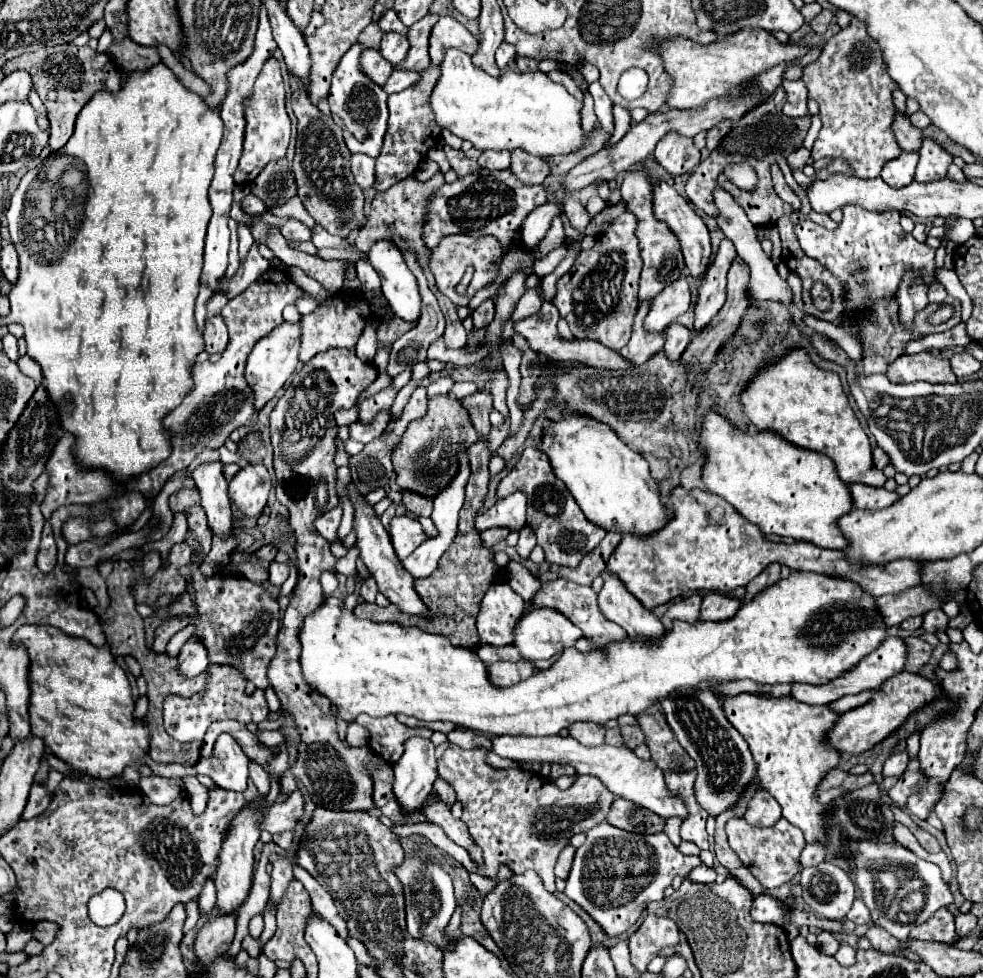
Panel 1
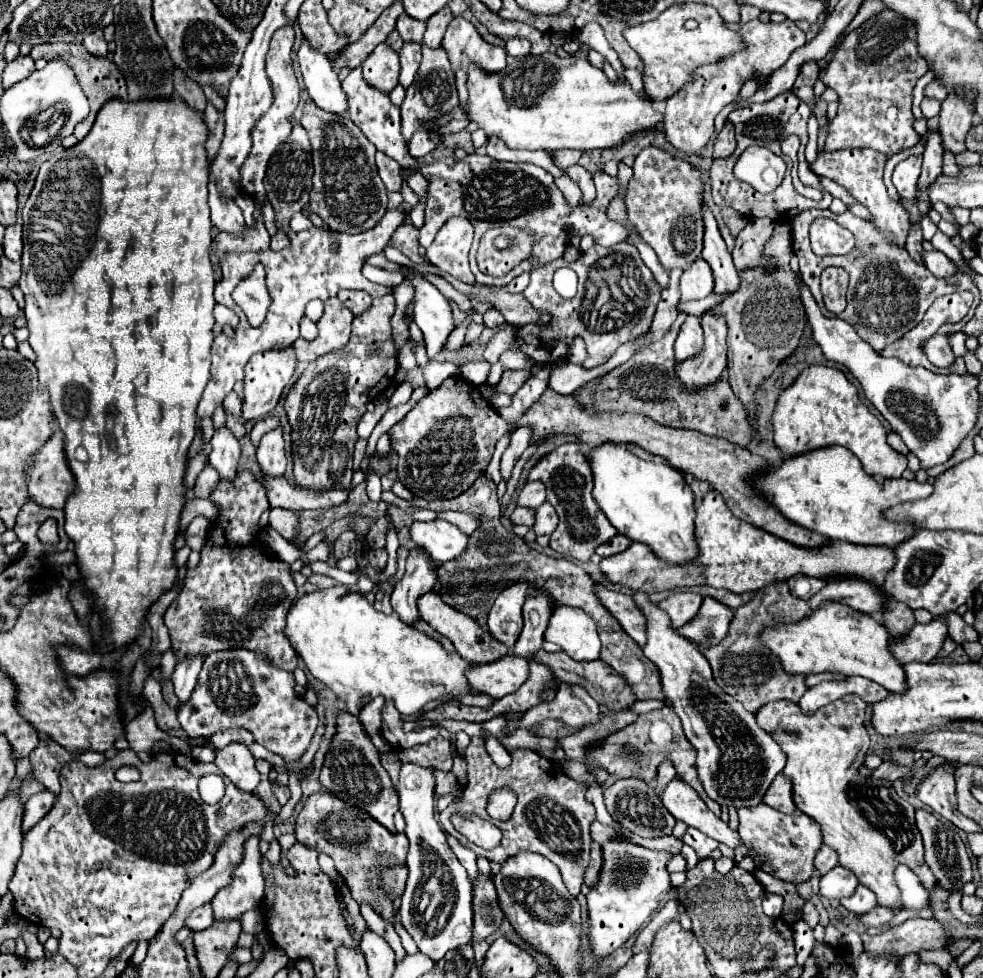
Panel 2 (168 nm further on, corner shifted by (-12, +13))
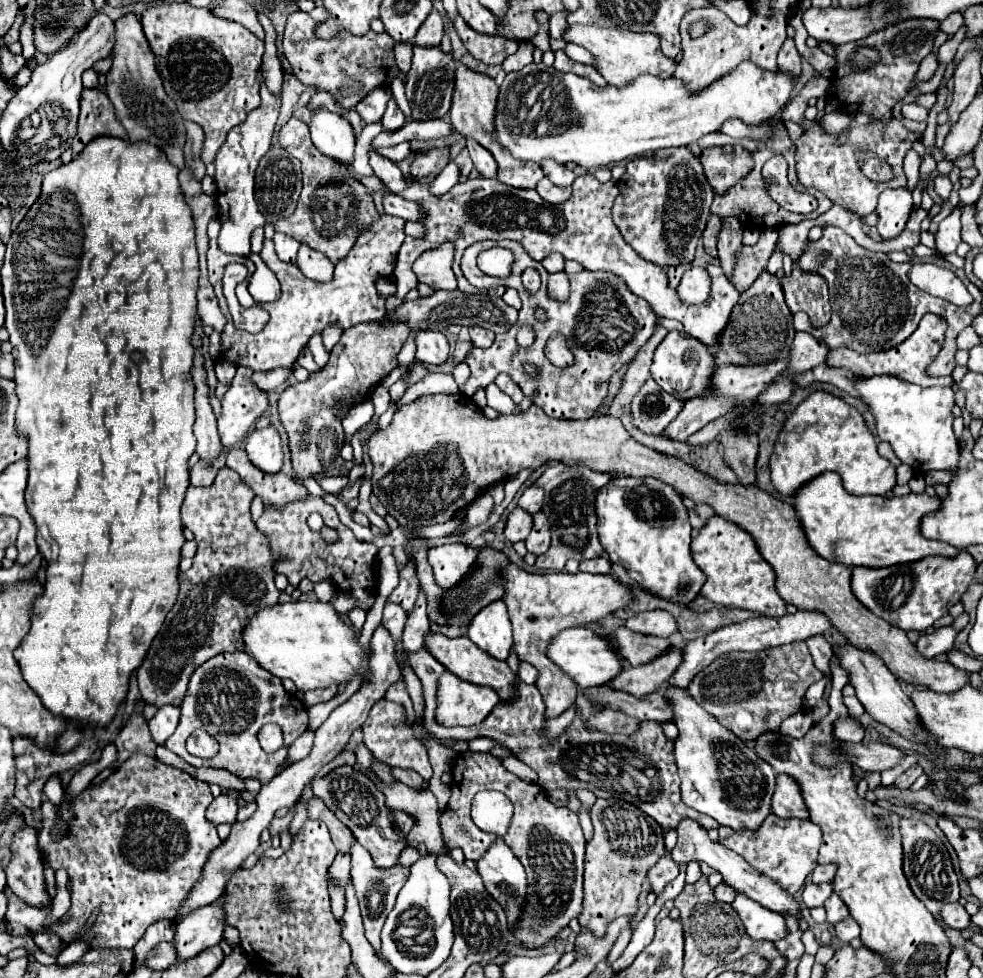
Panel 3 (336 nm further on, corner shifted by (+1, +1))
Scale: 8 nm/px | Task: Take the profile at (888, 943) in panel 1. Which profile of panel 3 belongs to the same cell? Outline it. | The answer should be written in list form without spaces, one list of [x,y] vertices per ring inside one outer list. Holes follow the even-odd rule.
[[[849,916],[843,919],[841,923],[835,925],[835,935],[837,935],[841,941],[851,941],[851,939],[859,937],[860,927],[858,923]]]

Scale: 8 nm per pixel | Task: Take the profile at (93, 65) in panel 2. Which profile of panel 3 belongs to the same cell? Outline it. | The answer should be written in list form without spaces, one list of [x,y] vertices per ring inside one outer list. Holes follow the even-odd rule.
[[[83,89],[79,129],[71,141],[71,151],[77,157],[89,141],[103,135],[127,139],[123,125],[115,117],[115,109],[109,97],[101,89]]]

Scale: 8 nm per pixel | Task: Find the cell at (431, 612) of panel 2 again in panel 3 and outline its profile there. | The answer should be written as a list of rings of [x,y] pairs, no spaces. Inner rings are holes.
[[[427,633],[425,635],[425,647],[453,675],[457,675],[457,677],[461,677],[461,679],[465,679],[469,683],[491,687],[499,695],[499,701],[505,701],[505,697],[513,697],[513,675],[515,673],[509,669],[509,665],[505,665],[505,661],[497,661],[495,657],[489,657],[485,651],[477,649],[477,645],[473,645],[473,641],[469,641],[467,635],[449,639],[449,637],[439,635],[439,633],[435,633],[435,635]]]

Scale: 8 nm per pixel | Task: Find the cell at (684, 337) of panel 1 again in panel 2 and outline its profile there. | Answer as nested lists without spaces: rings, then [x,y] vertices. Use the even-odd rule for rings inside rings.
[[[688,315],[688,319],[682,323],[682,329],[680,329],[678,339],[674,343],[676,359],[684,361],[684,359],[696,355],[702,349],[702,343],[704,343],[704,337],[702,337],[700,319],[694,315]]]

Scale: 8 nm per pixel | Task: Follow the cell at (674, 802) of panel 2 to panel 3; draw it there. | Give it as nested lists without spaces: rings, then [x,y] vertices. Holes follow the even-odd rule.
[[[683,819],[681,825],[677,827],[677,845],[675,849],[671,851],[671,857],[675,863],[683,865],[683,863],[691,863],[691,861],[703,861],[707,863],[709,867],[713,867],[715,871],[719,871],[723,875],[723,881],[733,887],[737,893],[749,897],[751,901],[757,901],[761,907],[765,909],[771,909],[773,913],[779,913],[779,915],[791,915],[791,917],[799,917],[801,915],[801,905],[795,901],[793,895],[785,893],[785,889],[781,889],[781,885],[777,885],[775,881],[771,881],[769,877],[761,875],[759,871],[755,871],[743,857],[739,857],[737,853],[729,851],[727,847],[715,843],[709,839],[707,831],[701,829],[695,821],[691,819]]]

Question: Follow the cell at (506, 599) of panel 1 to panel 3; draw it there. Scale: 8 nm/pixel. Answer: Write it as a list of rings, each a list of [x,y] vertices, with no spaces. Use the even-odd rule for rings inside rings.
[[[493,601],[491,605],[483,607],[473,621],[469,623],[467,637],[485,653],[495,659],[505,661],[509,657],[513,635],[511,635],[511,621],[507,617],[507,609],[503,601]]]

